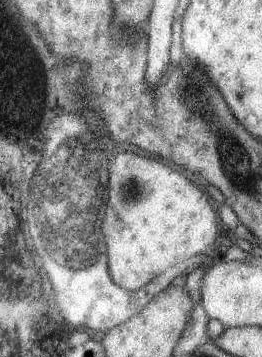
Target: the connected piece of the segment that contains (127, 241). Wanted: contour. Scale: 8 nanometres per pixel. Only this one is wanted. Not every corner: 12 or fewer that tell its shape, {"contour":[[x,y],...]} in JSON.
{"contour":[[120,152],[102,230],[140,290],[218,238],[206,196],[161,158]]}

